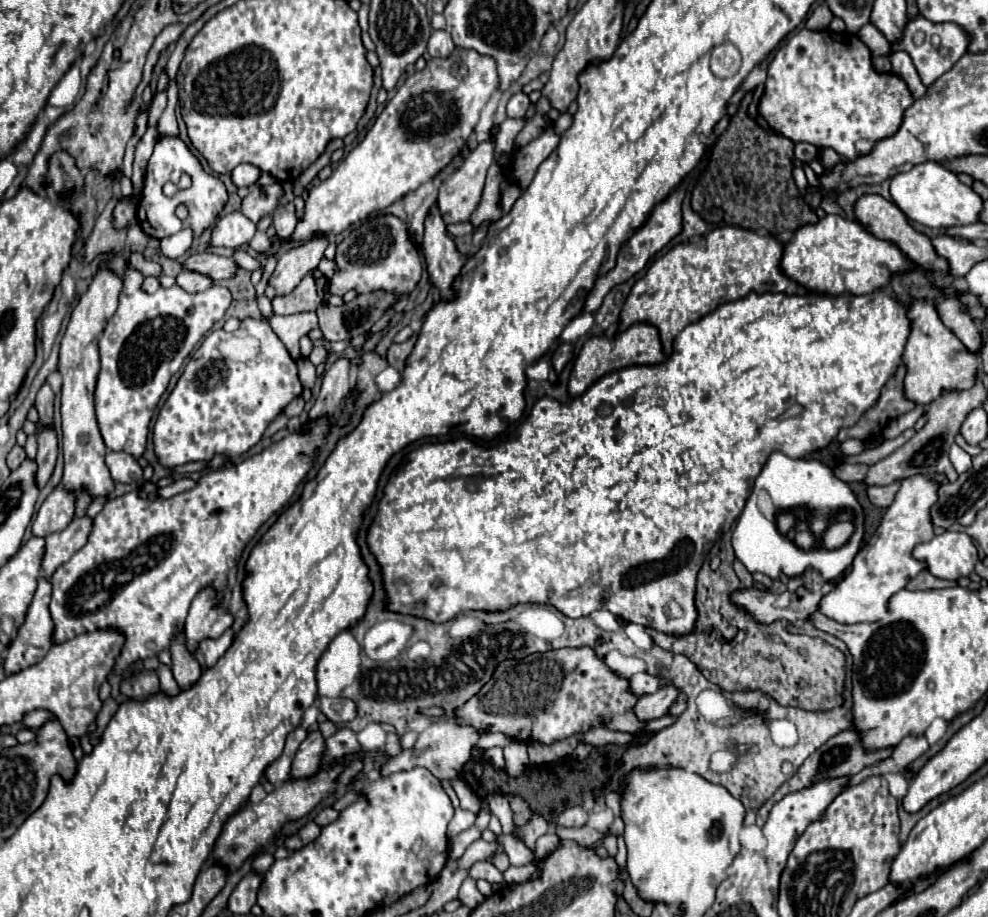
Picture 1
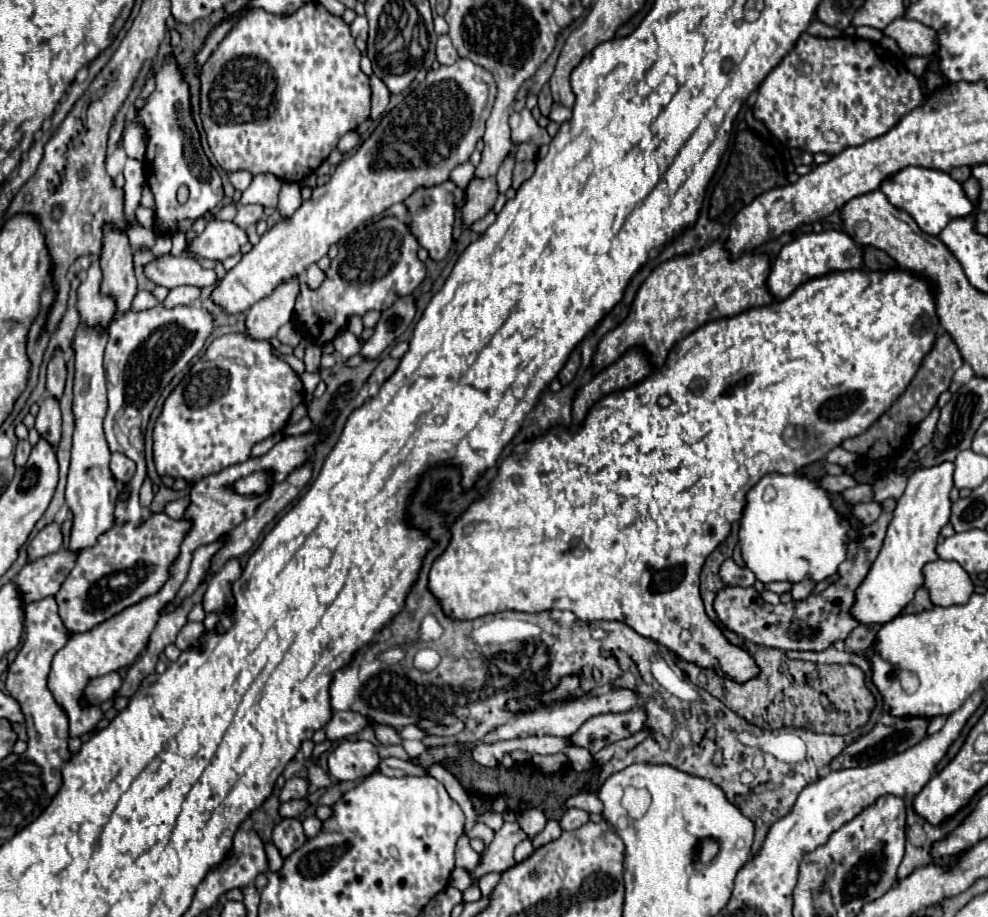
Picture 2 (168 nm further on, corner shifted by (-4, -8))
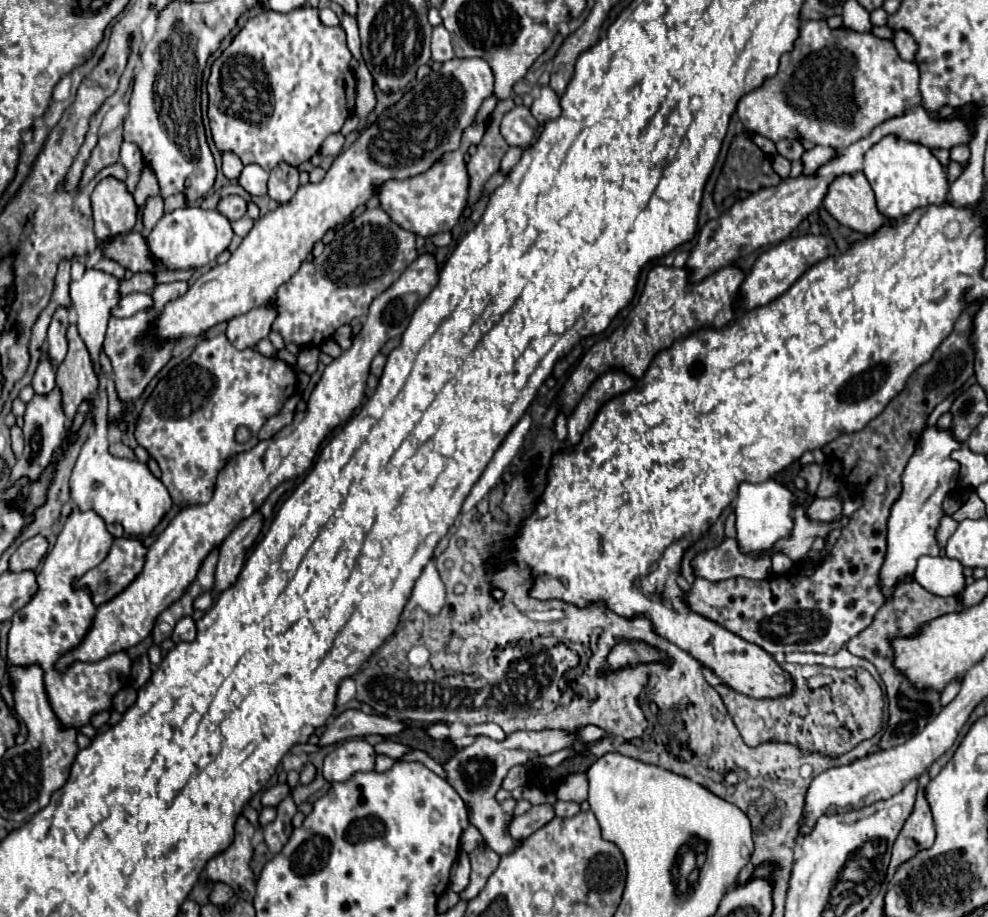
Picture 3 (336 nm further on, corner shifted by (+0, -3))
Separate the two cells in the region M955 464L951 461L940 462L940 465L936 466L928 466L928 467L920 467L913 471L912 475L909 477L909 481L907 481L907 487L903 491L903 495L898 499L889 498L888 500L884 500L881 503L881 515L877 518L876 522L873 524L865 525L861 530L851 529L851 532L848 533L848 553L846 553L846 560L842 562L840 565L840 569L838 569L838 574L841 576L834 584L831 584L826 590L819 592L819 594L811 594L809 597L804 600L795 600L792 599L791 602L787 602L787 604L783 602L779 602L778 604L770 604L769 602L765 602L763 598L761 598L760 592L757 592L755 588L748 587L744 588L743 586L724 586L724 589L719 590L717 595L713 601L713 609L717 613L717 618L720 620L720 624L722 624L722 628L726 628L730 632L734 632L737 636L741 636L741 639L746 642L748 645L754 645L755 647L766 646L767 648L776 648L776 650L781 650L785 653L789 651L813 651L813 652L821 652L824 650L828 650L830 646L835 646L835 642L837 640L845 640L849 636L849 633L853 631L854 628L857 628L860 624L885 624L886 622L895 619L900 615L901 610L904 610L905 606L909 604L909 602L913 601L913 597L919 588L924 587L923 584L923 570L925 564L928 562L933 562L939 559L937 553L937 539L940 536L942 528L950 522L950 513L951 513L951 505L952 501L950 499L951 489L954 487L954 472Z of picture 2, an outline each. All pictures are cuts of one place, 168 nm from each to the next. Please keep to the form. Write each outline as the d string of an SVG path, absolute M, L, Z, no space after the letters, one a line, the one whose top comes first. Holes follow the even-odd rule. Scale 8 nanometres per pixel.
M951 461L940 462L940 465L920 467L913 471L907 481L907 487L903 491L903 495L896 499L896 508L893 511L893 518L889 522L886 530L885 539L879 555L856 590L854 605L850 612L860 624L885 624L900 615L901 610L909 602L913 601L913 597L919 588L924 587L923 570L925 564L939 559L937 553L937 539L940 536L942 528L950 522L950 513L952 501L950 499L951 489L954 487L955 464Z
M896 499L884 500L881 503L881 515L876 522L863 526L861 530L851 529L848 533L846 560L838 569L841 578L819 594L811 594L804 600L792 599L787 604L779 602L774 606L765 602L760 592L753 587L724 586L724 589L717 592L713 601L713 609L717 613L722 628L741 636L748 645L776 648L785 653L789 651L821 652L828 650L830 646L835 646L837 640L847 639L849 633L860 625L850 612L855 602L856 590L865 580L871 565L879 555L895 508Z

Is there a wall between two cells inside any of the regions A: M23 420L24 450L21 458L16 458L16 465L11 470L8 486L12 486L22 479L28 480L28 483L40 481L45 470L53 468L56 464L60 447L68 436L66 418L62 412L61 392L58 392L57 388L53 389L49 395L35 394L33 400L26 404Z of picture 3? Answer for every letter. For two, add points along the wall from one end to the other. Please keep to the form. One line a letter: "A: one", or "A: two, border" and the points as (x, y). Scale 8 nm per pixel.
A: one

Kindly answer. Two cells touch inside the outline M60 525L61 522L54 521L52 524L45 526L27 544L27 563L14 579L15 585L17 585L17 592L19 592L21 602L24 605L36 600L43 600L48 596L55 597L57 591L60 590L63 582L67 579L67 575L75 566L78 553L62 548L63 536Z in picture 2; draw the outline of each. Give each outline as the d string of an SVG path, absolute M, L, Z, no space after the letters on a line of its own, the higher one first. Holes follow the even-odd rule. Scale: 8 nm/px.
M54 521L52 524L45 526L27 544L27 563L55 554L55 552L62 549L63 536L60 525L61 522Z
M60 549L55 554L26 563L14 582L24 605L57 595L75 566L78 553Z

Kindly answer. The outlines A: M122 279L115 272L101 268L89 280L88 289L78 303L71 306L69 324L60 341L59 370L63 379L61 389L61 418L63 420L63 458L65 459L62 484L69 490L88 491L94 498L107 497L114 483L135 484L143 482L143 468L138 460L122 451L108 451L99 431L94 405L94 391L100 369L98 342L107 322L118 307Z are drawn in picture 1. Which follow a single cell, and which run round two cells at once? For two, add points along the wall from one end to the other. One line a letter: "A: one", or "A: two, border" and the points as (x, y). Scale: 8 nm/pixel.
A: two, border (108, 451), (104, 456), (104, 463), (109, 471), (110, 478), (114, 482)

